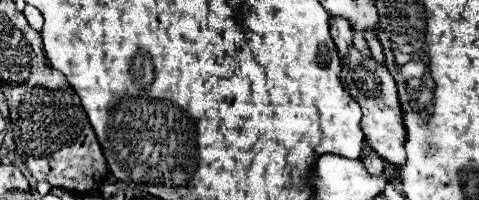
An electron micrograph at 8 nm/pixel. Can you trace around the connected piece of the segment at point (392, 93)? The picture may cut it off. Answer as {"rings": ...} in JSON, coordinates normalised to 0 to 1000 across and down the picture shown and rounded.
{"rings":[[[731,240],[727,280],[714,290],[714,410],[722,420],[727,460],[743,490],[743,510],[756,540],[756,650],[764,680],[768,730],[789,760],[810,820],[823,840],[835,840],[848,820],[848,630],[843,630],[843,550],[831,500],[831,450],[827,410],[814,380],[814,360],[802,330],[789,330],[781,300],[760,290],[743,240]]]}

